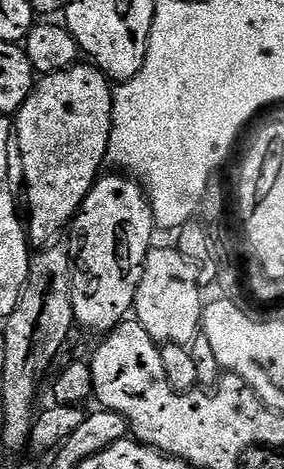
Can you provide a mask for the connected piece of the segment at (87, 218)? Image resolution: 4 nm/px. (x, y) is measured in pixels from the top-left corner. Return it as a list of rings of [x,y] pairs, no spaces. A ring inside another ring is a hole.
[[[123,173],[109,174],[95,180],[73,220],[73,231],[79,234],[71,280],[73,313],[80,328],[100,333],[111,331],[132,314],[137,285],[141,285],[143,266],[152,249],[151,235],[156,231],[143,184]]]

